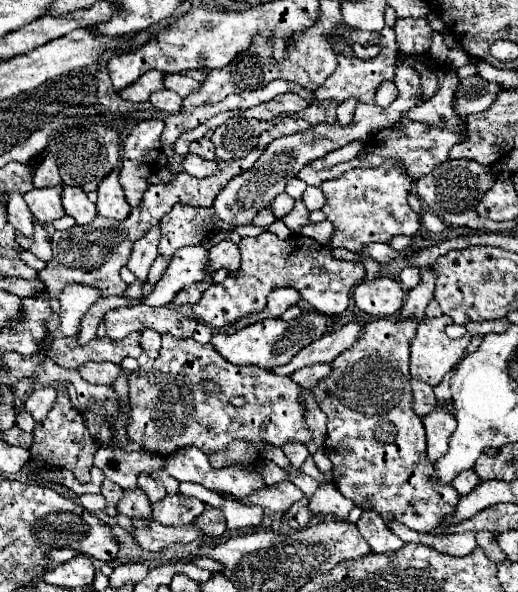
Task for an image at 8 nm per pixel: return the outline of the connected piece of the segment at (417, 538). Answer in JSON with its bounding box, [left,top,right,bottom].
[390,524,476,556]

